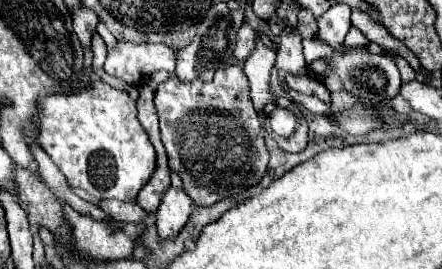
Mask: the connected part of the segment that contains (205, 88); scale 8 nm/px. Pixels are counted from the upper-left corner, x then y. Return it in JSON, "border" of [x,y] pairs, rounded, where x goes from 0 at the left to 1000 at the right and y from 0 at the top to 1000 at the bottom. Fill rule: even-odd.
{"border":[[[541,238],[495,253],[477,305],[410,305],[405,290],[387,283],[360,312],[351,342],[351,401],[360,424],[364,528],[382,580],[382,625],[410,654],[414,699],[446,766],[477,766],[505,736],[523,736],[545,706],[586,684],[604,647],[609,565],[600,543],[600,476],[568,379],[559,283]]]}

